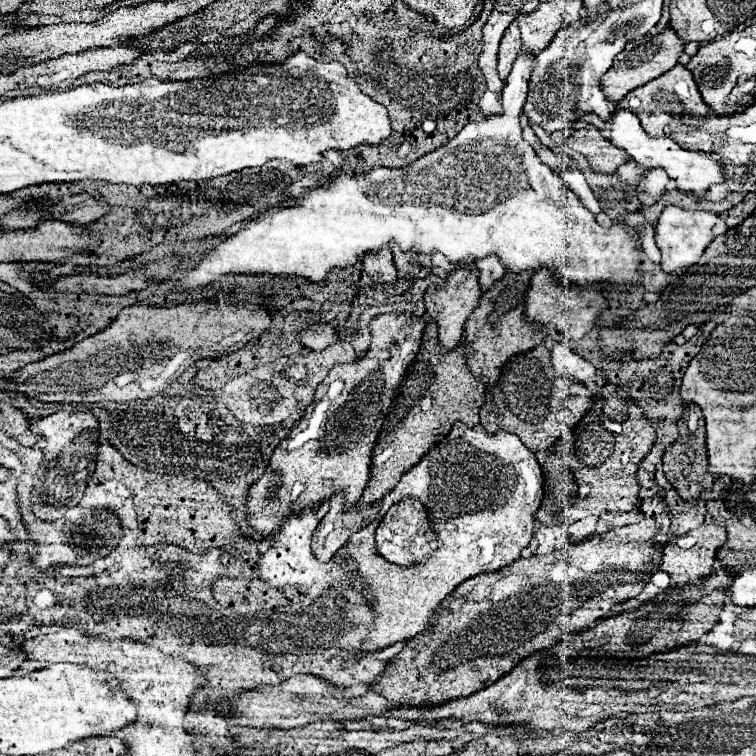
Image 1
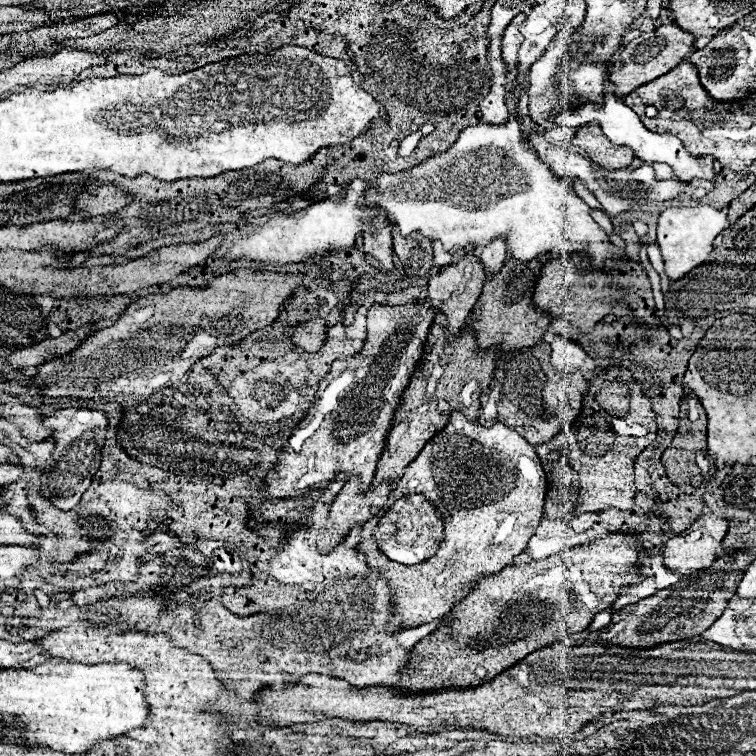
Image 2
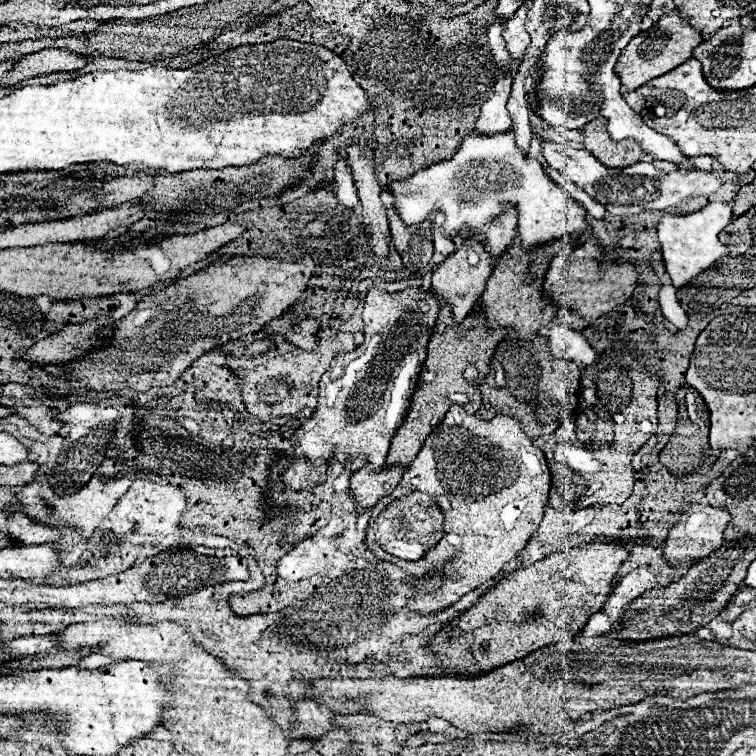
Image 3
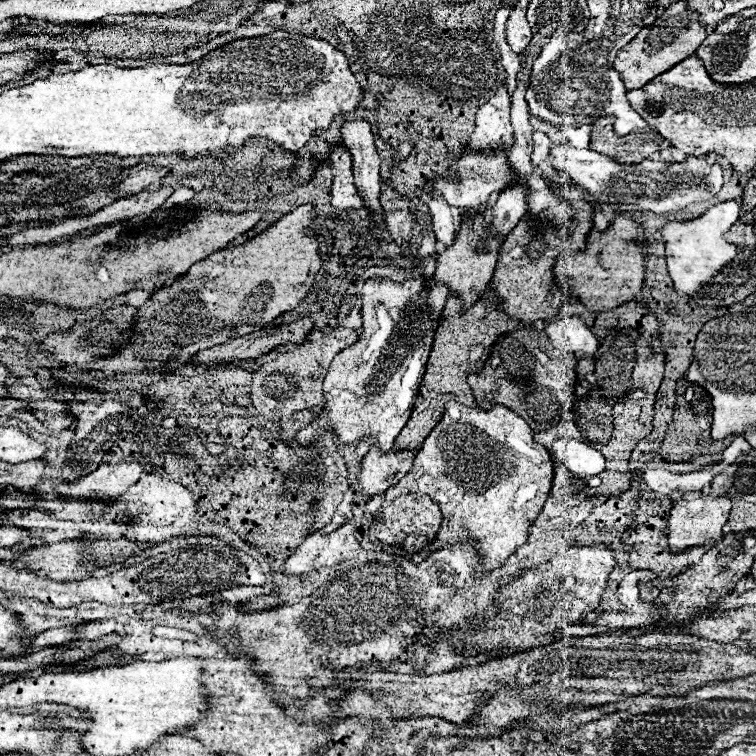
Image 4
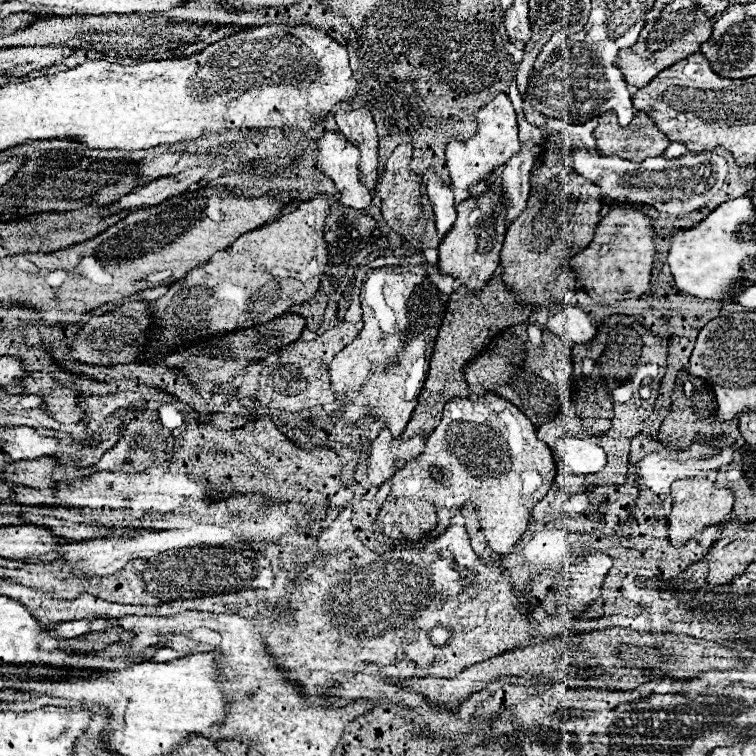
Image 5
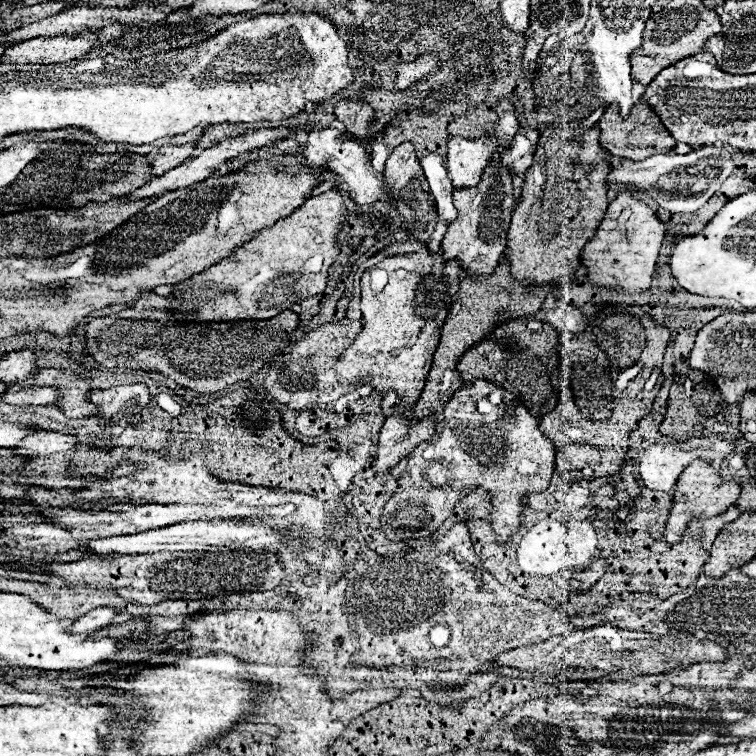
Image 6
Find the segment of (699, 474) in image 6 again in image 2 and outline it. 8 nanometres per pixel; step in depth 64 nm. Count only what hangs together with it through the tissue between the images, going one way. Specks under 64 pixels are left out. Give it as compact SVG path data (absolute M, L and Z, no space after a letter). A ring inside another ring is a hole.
M712 512L694 520L694 524L672 536L664 544L664 564L672 572L690 576L710 566L716 554L722 550L722 540L728 532L728 520L716 518Z

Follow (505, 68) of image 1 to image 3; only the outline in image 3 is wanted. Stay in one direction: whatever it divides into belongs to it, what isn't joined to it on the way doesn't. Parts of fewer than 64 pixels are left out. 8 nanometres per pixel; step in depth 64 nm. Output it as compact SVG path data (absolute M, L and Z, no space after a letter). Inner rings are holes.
M522 4L516 10L516 14L506 22L506 28L504 28L506 48L508 48L508 52L512 54L514 60L520 60L522 58L522 50L526 50L526 46L530 44L530 34L524 28L526 12L528 12L528 6Z

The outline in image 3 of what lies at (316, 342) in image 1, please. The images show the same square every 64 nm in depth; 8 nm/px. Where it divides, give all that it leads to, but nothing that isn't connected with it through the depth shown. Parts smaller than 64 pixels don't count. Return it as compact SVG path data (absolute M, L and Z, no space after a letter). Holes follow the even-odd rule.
M312 318L302 320L300 324L296 324L290 332L284 334L284 338L292 344L296 344L302 350L312 350L316 344L316 334L318 334L318 322Z

